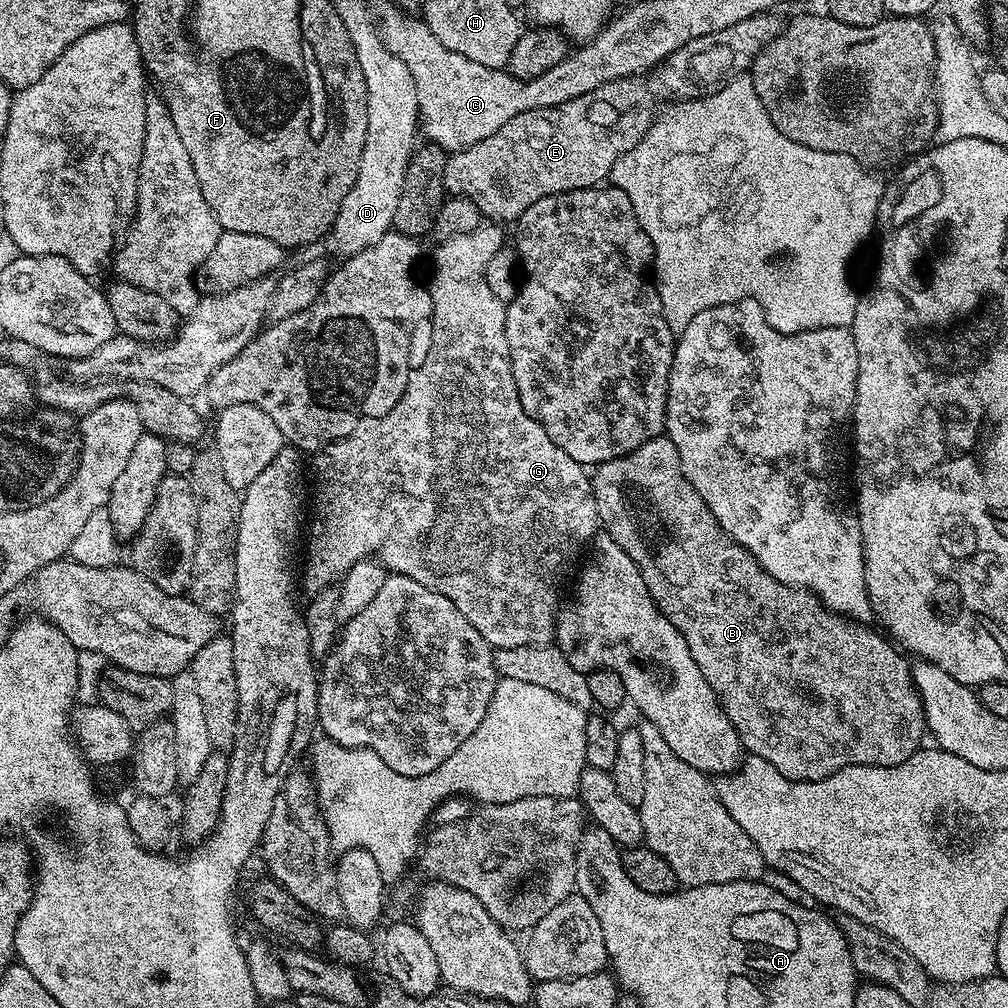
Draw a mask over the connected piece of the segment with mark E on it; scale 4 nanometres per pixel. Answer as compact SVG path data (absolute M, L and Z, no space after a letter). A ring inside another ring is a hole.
M774 14L751 16L734 26L726 26L726 30L718 30L714 34L702 34L702 38L694 38L690 42L686 42L686 46L674 50L662 63L657 64L647 74L627 76L626 78L618 78L614 82L606 82L606 86L598 86L598 90L590 90L590 94L582 94L582 98L570 98L570 102L562 102L558 106L526 110L526 114L518 114L514 118L510 118L510 122L506 122L506 126L502 126L502 130L490 134L490 138L482 138L482 142L474 142L474 146L463 148L461 152L451 153L444 167L444 187L451 195L470 198L470 202L474 202L474 206L478 206L481 217L487 218L489 221L505 222L504 220L509 220L509 222L515 222L520 219L523 212L530 210L530 206L534 206L534 202L538 202L538 198L546 198L550 194L558 194L559 192L595 188L603 185L611 177L614 162L618 162L618 158L622 158L622 154L634 150L634 146L638 146L638 142L642 142L642 138L650 130L650 126L656 121L657 116L660 115L665 106L681 100L697 100L698 98L706 98L710 94L718 94L718 90L722 90L730 81L738 79L751 69L759 52L774 38L778 38L781 27L781 20L779 21L774 17Z

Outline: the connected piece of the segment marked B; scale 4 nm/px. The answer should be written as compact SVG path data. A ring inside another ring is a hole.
M656 436L650 442L642 442L638 450L595 465L590 479L601 525L606 529L607 535L611 536L614 542L618 542L618 546L622 546L622 550L626 550L630 558L634 558L653 602L660 613L678 629L682 638L686 638L686 646L690 646L690 654L694 654L694 662L698 662L702 678L710 682L721 708L740 735L741 745L751 755L770 762L770 766L774 766L774 770L778 770L778 774L788 780L821 780L851 764L865 764L875 768L898 766L906 762L906 758L920 751L926 740L924 707L916 692L916 683L912 681L909 661L904 661L905 655L901 649L879 631L871 632L867 623L831 612L812 592L804 588L791 588L789 584L778 582L741 544L731 540L706 506L706 502L702 502L698 490L694 490L694 486L686 478L678 450L669 436Z

